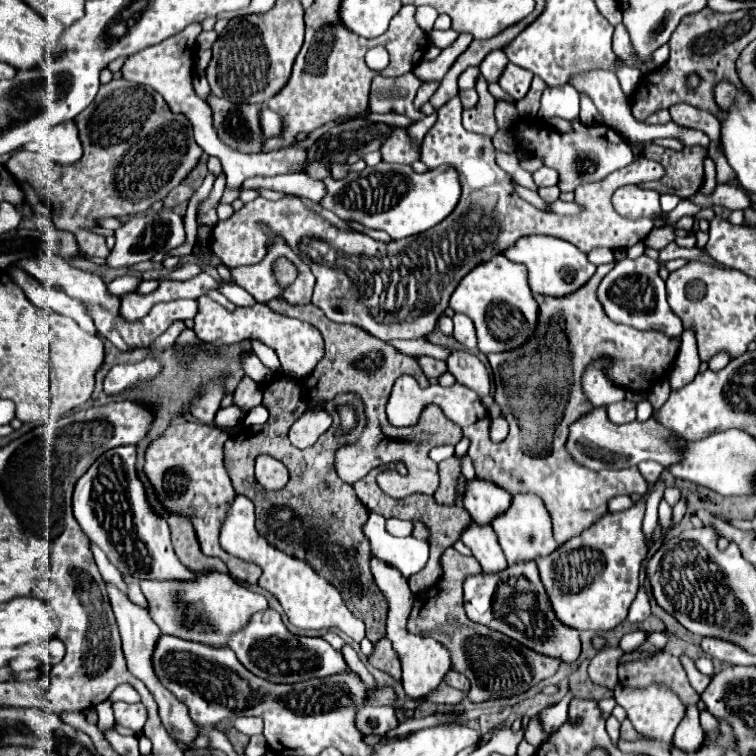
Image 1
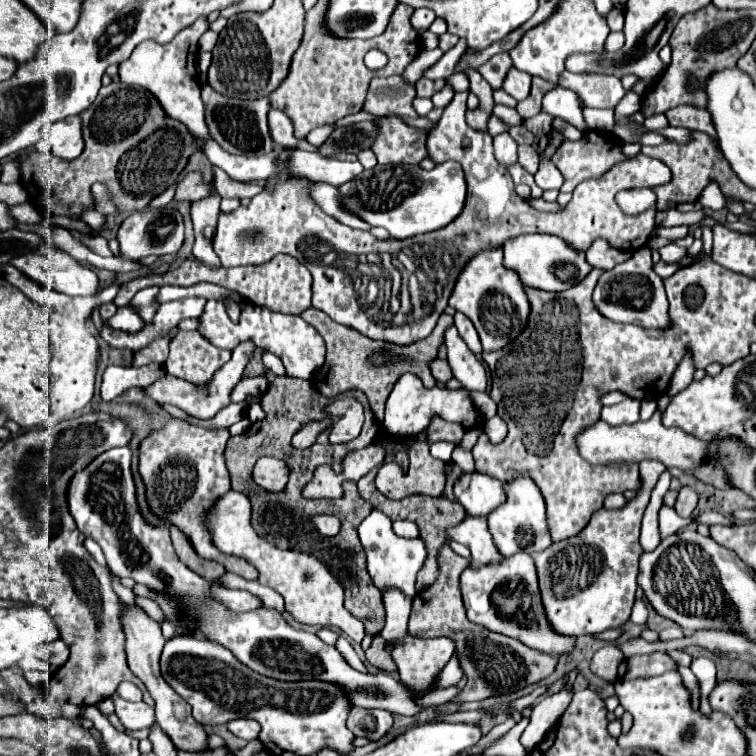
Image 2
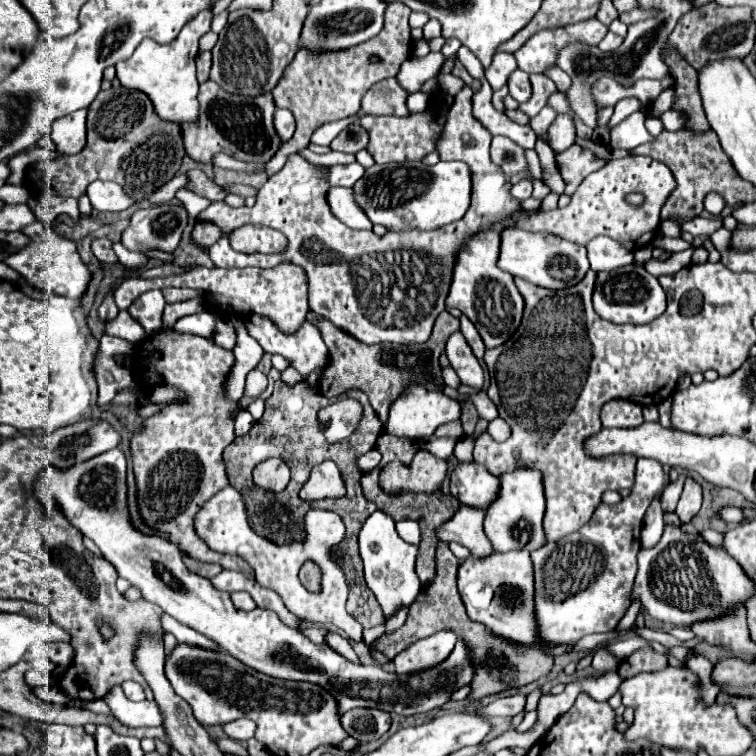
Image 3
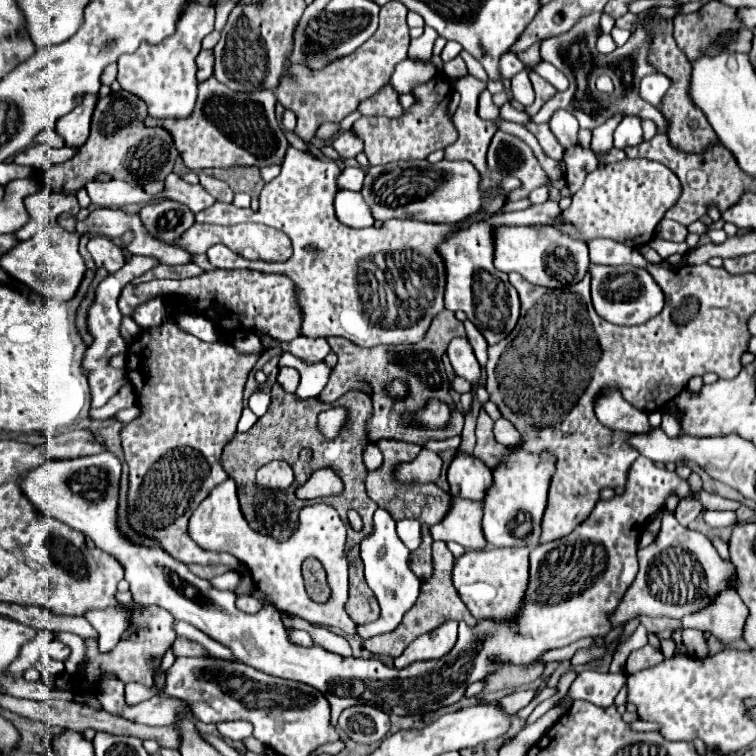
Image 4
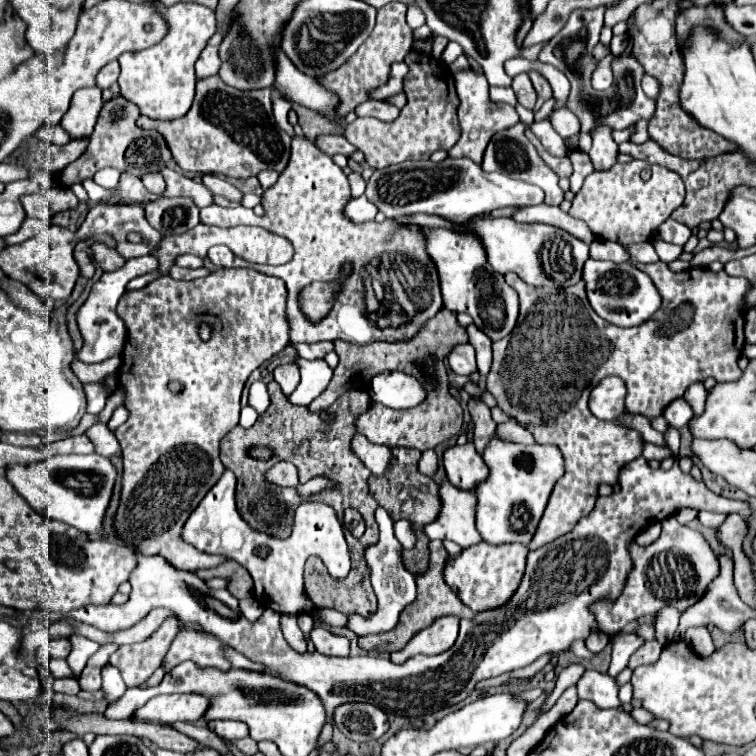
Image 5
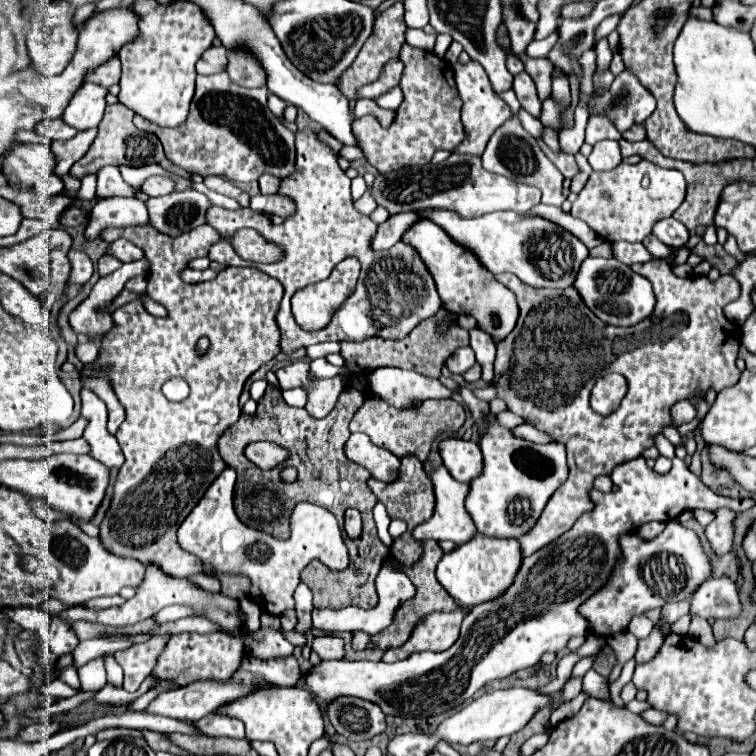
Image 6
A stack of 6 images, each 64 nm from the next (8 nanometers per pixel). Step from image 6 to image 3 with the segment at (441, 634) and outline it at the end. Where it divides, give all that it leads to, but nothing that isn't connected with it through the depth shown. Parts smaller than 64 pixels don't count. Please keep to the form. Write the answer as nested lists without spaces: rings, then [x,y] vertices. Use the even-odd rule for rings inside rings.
[[[440,630],[438,634],[426,640],[414,642],[394,658],[396,672],[406,674],[440,664],[442,660],[448,658],[454,644],[456,644],[456,634],[452,630]]]

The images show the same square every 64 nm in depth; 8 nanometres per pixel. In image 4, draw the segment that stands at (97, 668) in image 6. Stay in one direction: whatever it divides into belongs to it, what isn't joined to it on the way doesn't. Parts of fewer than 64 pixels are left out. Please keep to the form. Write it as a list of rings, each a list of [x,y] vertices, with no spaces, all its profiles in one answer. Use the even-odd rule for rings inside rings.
[[[100,452],[94,456],[82,456],[82,458],[72,458],[72,460],[46,460],[42,466],[18,476],[20,490],[40,512],[44,512],[50,518],[62,520],[64,524],[68,524],[70,528],[74,528],[78,532],[84,532],[88,538],[94,540],[94,544],[98,548],[104,548],[106,552],[114,554],[126,570],[124,578],[128,580],[130,590],[132,590],[132,608],[128,608],[128,606],[118,608],[116,606],[116,608],[106,608],[106,610],[88,610],[84,614],[84,618],[100,634],[100,652],[110,652],[118,644],[122,632],[126,632],[126,628],[130,626],[130,616],[134,610],[148,608],[148,606],[160,606],[160,608],[168,610],[176,620],[184,620],[184,622],[196,626],[198,630],[202,630],[204,634],[208,634],[212,640],[228,646],[240,662],[244,662],[244,664],[248,664],[260,672],[272,674],[278,678],[286,678],[286,680],[294,680],[294,682],[302,682],[302,684],[308,684],[308,686],[320,690],[330,704],[330,722],[332,724],[336,724],[338,714],[344,708],[356,706],[356,704],[376,706],[376,708],[384,710],[386,714],[398,714],[398,716],[426,714],[430,710],[438,710],[442,706],[450,706],[450,704],[462,700],[468,684],[472,684],[476,680],[484,680],[486,676],[490,676],[492,670],[498,670],[496,664],[524,666],[524,664],[534,662],[538,656],[542,656],[544,652],[548,652],[552,648],[568,646],[568,644],[572,644],[580,638],[586,638],[586,636],[606,636],[610,632],[608,614],[620,604],[624,592],[628,590],[628,586],[632,584],[632,580],[636,578],[636,572],[638,572],[636,550],[638,550],[640,532],[646,528],[650,518],[654,518],[658,512],[664,510],[668,496],[676,494],[680,500],[692,496],[688,480],[680,478],[676,472],[670,472],[666,468],[658,468],[652,460],[648,460],[644,456],[638,456],[630,468],[630,472],[634,472],[634,478],[628,478],[628,484],[626,484],[626,490],[622,496],[614,496],[610,500],[598,500],[598,504],[592,510],[592,514],[588,516],[588,520],[578,524],[572,534],[568,534],[556,542],[540,544],[540,546],[530,550],[528,592],[524,594],[524,608],[520,608],[520,616],[516,616],[516,620],[478,620],[476,628],[460,622],[458,642],[446,656],[442,656],[438,660],[418,660],[418,664],[408,664],[406,668],[398,670],[398,668],[388,666],[376,658],[354,658],[354,656],[342,658],[342,656],[336,656],[332,652],[326,652],[320,646],[312,646],[312,648],[294,646],[288,640],[286,628],[280,620],[280,612],[276,612],[272,606],[264,606],[258,614],[244,614],[234,604],[234,592],[222,592],[222,590],[212,588],[208,580],[194,576],[188,570],[188,566],[174,560],[162,548],[142,548],[142,546],[136,546],[130,540],[126,540],[118,532],[118,528],[114,526],[120,470],[122,470],[122,464],[112,452]],[[700,490],[696,494],[696,498],[700,500],[702,508],[704,510],[738,510],[742,504],[740,502],[732,502],[732,500],[726,500],[726,498],[720,498],[716,494],[710,494],[706,490]]]

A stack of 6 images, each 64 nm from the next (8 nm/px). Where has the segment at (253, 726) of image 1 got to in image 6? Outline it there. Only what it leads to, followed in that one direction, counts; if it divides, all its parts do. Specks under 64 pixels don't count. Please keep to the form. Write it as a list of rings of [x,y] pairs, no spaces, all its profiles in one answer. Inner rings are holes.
[[[208,714],[196,722],[192,722],[192,726],[202,732],[204,736],[230,736],[230,738],[244,738],[244,724],[236,718],[224,716],[224,714]]]

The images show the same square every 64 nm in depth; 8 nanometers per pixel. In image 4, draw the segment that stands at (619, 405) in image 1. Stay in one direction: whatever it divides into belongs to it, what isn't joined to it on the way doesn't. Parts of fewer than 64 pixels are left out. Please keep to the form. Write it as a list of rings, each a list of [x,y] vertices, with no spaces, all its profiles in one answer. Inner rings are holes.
[[[608,388],[600,396],[596,396],[596,418],[614,430],[626,432],[648,432],[648,414],[632,408],[618,388]]]

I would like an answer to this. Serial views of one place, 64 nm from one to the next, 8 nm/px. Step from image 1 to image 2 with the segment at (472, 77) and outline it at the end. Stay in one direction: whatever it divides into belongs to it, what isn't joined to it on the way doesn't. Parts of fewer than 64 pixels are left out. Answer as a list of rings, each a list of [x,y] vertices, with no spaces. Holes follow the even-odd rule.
[[[454,72],[452,76],[448,76],[448,78],[446,78],[446,84],[450,84],[454,92],[468,90],[468,78],[466,78],[462,72]]]

